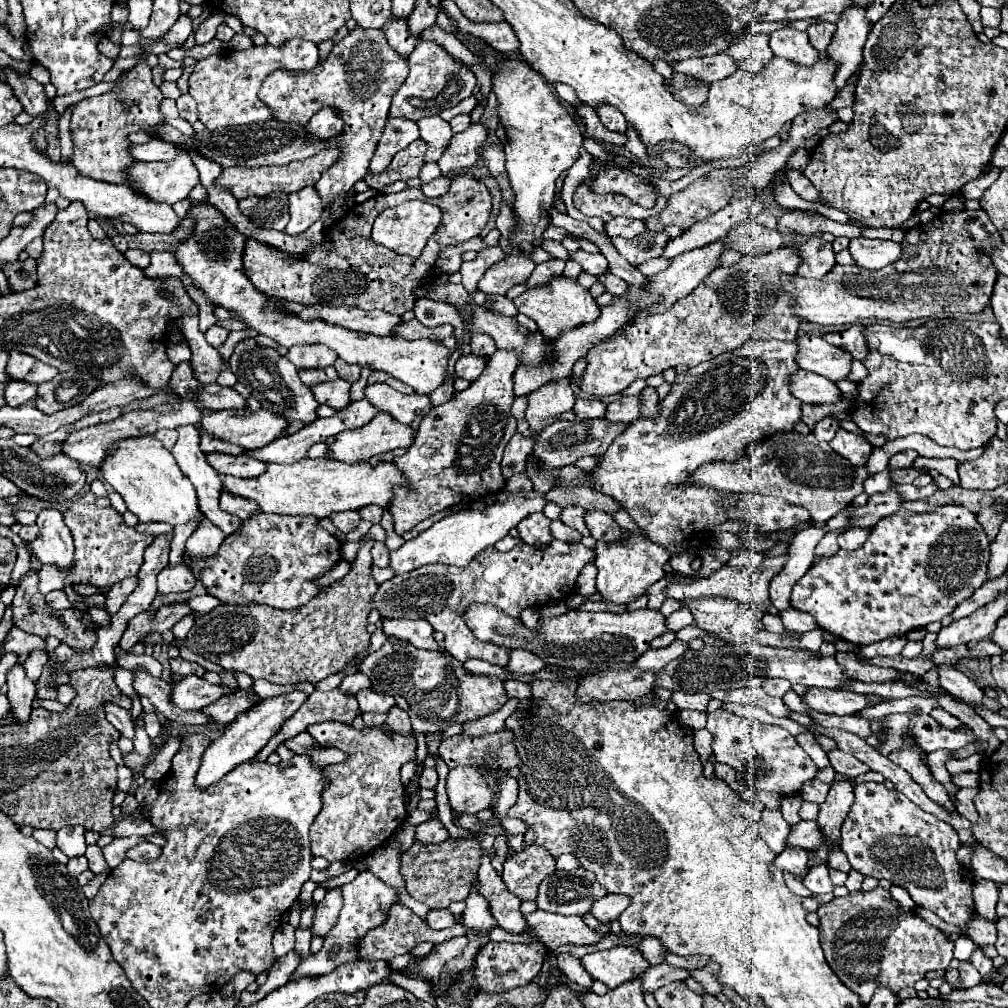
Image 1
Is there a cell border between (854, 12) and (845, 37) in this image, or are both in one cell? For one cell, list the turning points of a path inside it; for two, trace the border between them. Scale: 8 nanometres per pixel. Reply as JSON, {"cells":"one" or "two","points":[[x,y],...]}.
{"cells":"one","points":[[846,32]]}

